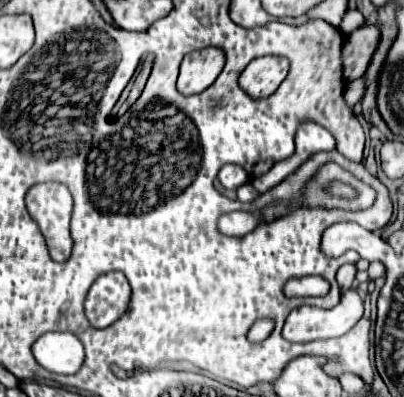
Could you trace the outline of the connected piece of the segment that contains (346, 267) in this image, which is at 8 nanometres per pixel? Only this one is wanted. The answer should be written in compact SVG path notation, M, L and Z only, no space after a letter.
M343 264L337 272L337 284L339 284L341 292L351 288L353 280L355 280L355 264Z

